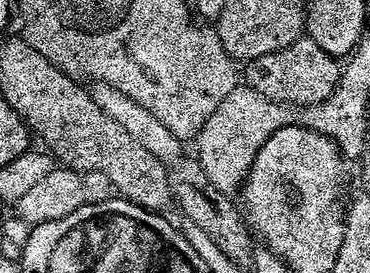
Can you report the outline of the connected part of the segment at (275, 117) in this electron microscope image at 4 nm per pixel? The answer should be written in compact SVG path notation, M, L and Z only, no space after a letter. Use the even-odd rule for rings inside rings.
M246 91L241 94L242 101L235 100L234 121L222 121L215 119L208 122L200 136L197 138L198 152L196 152L197 161L202 164L205 174L220 191L229 195L239 192L246 184L246 176L250 174L252 163L256 155L286 125L293 125L296 121L296 113L293 108L277 105L275 101L264 99L264 95L253 91ZM246 141L246 153L241 153L236 146Z

